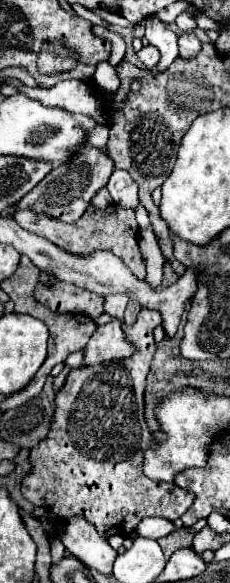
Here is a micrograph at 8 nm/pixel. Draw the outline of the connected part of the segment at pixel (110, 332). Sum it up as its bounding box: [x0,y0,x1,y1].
[81,319,135,365]

